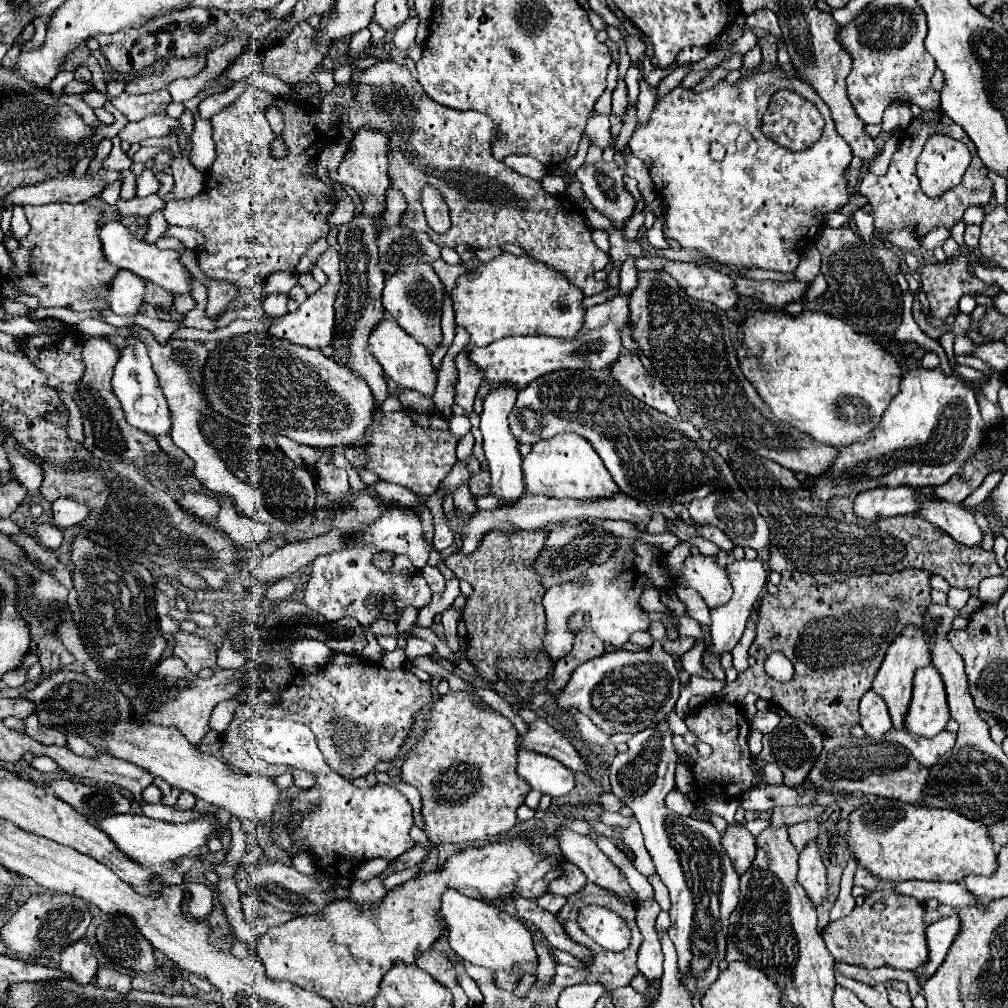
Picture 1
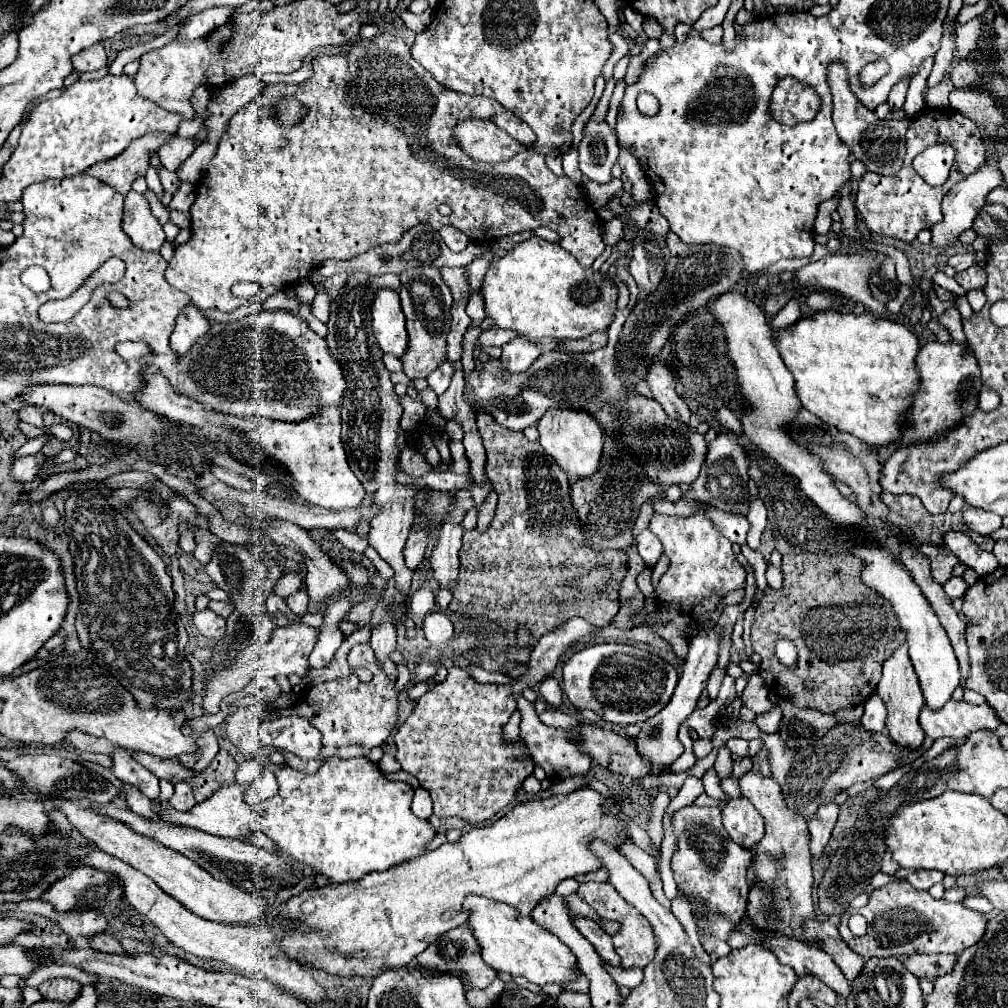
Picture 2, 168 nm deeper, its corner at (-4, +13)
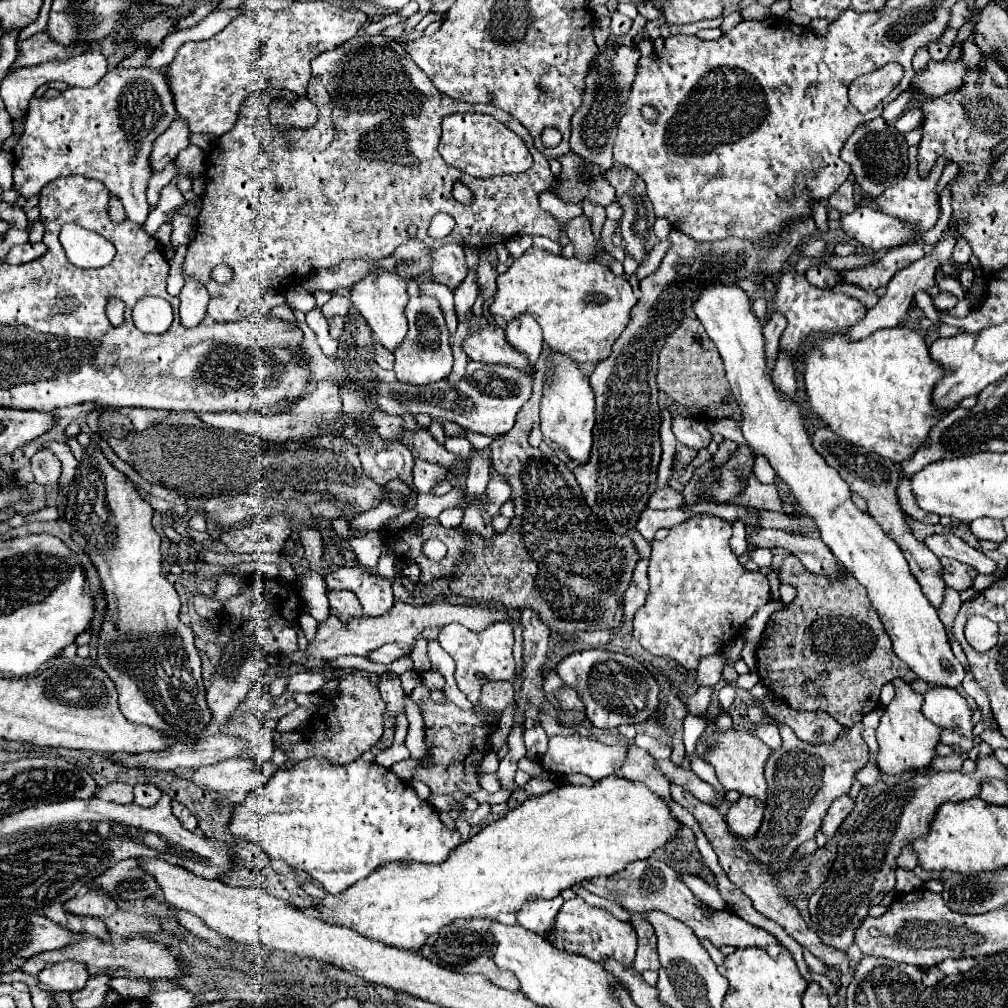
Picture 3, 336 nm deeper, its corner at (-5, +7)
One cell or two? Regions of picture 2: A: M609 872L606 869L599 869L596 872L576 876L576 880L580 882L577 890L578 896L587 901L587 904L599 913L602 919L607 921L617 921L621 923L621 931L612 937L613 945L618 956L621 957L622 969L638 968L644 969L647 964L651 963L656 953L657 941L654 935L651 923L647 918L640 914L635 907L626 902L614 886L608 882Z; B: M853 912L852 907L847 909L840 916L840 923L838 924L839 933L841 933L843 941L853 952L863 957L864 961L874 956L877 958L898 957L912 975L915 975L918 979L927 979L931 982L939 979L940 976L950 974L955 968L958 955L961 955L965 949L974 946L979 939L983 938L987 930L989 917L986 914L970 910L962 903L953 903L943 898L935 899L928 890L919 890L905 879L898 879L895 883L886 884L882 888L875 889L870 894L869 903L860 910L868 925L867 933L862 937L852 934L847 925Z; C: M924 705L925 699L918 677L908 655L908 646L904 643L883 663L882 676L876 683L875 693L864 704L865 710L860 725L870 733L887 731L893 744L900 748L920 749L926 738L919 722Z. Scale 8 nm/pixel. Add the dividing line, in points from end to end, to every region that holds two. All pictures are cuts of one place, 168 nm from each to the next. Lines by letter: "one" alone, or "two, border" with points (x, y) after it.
A: two, border (607, 881), (587, 880), (580, 883)
B: two, border (958, 954), (955, 952), (904, 954), (899, 958)
C: two, border (875, 693), (885, 709), (884, 724), (886, 730)

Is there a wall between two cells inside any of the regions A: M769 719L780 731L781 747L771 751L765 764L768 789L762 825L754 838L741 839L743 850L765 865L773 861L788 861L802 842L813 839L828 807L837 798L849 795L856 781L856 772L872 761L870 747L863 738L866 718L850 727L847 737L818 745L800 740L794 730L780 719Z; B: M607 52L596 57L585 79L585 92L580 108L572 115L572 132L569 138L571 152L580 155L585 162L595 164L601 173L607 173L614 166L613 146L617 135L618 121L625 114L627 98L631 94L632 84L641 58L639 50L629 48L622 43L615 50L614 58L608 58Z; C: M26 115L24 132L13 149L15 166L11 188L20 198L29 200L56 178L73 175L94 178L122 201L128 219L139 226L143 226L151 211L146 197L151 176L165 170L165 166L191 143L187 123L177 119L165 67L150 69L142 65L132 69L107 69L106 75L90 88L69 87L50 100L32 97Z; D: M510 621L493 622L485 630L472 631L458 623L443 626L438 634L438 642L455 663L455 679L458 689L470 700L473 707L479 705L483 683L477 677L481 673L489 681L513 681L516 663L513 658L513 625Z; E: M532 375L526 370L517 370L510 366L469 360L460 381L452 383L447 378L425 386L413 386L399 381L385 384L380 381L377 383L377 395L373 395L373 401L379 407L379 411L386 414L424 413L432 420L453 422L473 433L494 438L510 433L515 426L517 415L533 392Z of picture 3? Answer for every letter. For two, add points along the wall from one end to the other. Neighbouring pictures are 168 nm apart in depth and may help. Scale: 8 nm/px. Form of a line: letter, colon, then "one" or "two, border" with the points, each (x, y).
A: one
B: one
C: two, border (176, 119), (152, 143), (148, 165), (153, 172)
D: one
E: one

